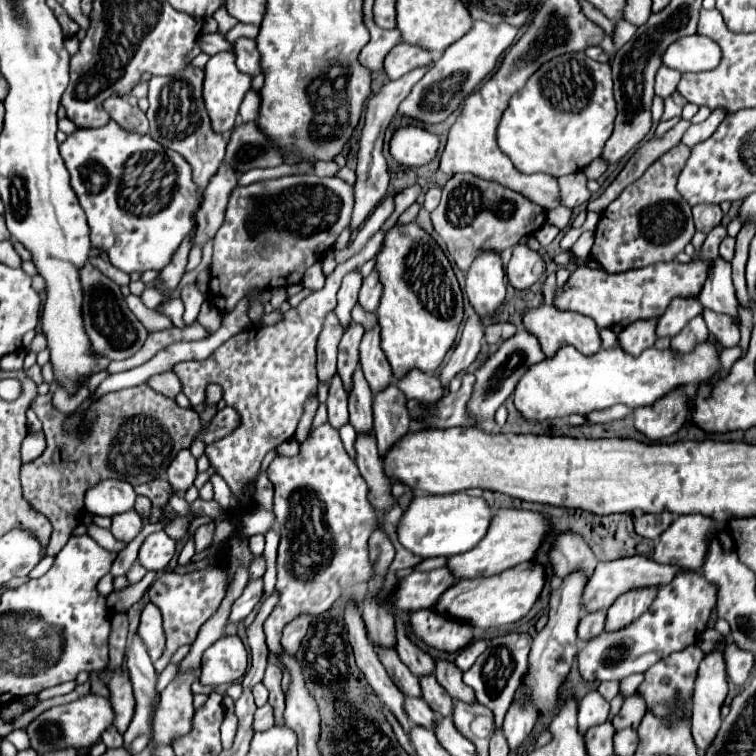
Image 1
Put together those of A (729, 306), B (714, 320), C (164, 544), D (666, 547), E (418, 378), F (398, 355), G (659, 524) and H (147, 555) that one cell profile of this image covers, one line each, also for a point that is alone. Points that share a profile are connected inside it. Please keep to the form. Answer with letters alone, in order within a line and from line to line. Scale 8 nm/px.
A
B
C H
D
E
F
G

